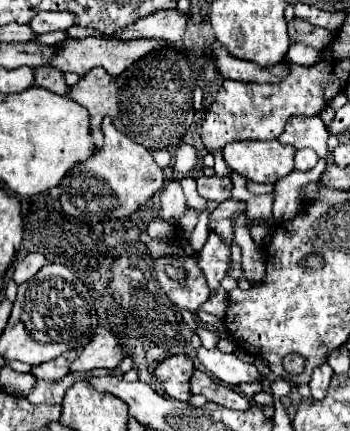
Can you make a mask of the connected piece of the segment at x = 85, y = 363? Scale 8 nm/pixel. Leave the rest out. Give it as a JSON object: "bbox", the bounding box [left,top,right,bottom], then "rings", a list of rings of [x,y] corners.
{"bbox":[71,326,127,372],"rings":[[[99,326],[95,340],[83,348],[81,356],[71,364],[71,372],[91,372],[95,368],[115,368],[127,356],[121,340]]]}

